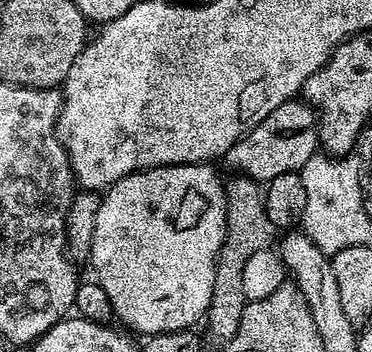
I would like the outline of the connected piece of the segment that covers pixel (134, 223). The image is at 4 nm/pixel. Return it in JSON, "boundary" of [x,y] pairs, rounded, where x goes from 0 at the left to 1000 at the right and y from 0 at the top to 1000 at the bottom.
{"boundary":[[[567,466],[543,469],[438,469],[411,480],[368,480],[363,491],[317,509],[317,520],[293,526],[269,563],[261,622],[253,628],[253,662],[242,756],[258,778],[258,807],[285,827],[288,847],[301,864],[301,886],[317,903],[325,926],[347,923],[366,946],[417,952],[422,946],[465,946],[481,935],[505,935],[527,909],[546,903],[559,886],[565,838],[575,827],[575,770],[581,767],[581,727],[602,688],[602,648],[608,645],[608,526],[586,494],[570,483]]]}

